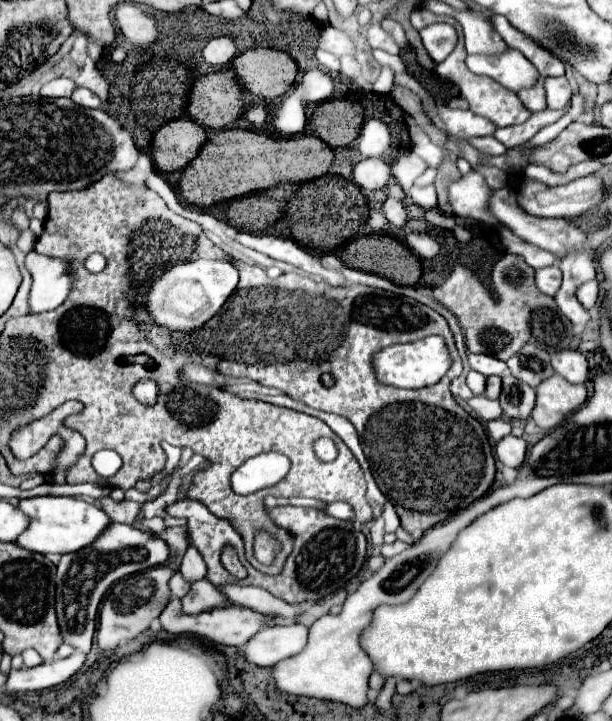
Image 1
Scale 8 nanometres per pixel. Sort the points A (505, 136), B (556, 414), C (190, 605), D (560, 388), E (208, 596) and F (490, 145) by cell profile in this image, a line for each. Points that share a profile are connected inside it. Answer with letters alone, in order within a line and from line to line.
A
B D
C E
F

